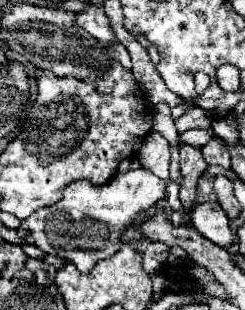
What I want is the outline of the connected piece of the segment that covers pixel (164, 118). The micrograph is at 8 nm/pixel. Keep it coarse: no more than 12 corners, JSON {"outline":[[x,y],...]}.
{"outline":[[160,102],[154,110],[154,126],[178,156],[178,130],[170,106]]}

